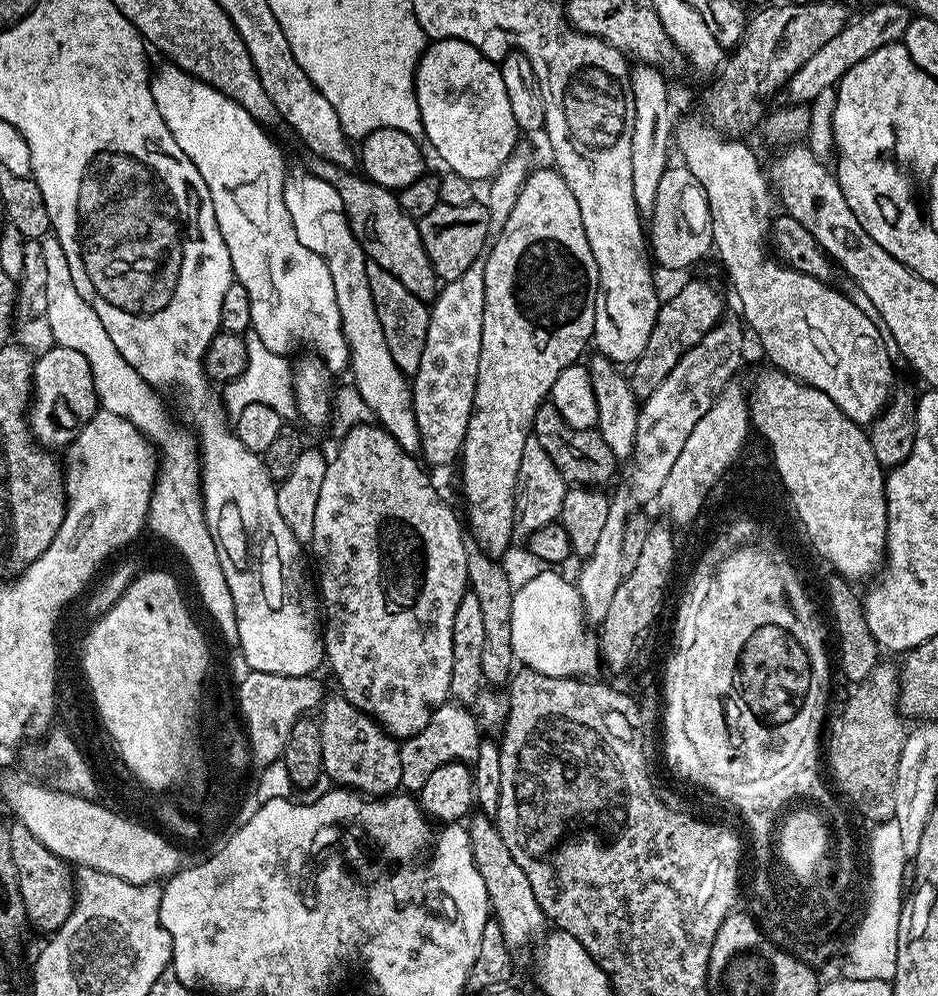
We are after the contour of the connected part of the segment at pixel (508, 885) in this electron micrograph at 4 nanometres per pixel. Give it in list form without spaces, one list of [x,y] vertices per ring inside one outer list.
[[[483,814],[473,815],[467,821],[466,827],[472,843],[474,866],[478,866],[478,874],[482,874],[482,882],[486,882],[490,912],[501,927],[502,937],[512,950],[528,948],[532,943],[535,945],[545,935],[546,917],[538,906],[538,898],[534,898],[534,890],[530,890],[530,882],[526,874],[522,874],[522,866],[518,866],[518,862],[510,858],[510,850],[506,850],[506,842],[502,842],[502,834],[489,817]]]

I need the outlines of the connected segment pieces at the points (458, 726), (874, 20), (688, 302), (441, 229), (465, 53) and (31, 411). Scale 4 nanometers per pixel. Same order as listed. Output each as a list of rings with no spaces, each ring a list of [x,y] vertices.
[[[455,702],[438,705],[434,714],[430,714],[430,722],[426,722],[426,726],[418,730],[418,734],[407,737],[400,744],[400,757],[402,758],[400,788],[412,794],[419,793],[422,782],[426,782],[426,778],[430,778],[430,774],[434,774],[438,766],[448,764],[451,760],[475,761],[481,739],[482,729],[475,715],[465,705]]]
[[[882,2],[857,19],[855,17],[791,76],[786,85],[786,93],[794,99],[791,101],[806,104],[809,103],[808,100],[818,97],[822,90],[835,87],[854,65],[874,50],[881,49],[886,44],[899,43],[911,19],[911,9],[904,2]]]
[[[688,280],[669,300],[665,299],[661,303],[654,330],[650,330],[650,342],[646,342],[646,350],[642,350],[635,364],[631,365],[628,376],[628,385],[637,401],[648,400],[650,394],[654,394],[658,386],[662,386],[666,374],[670,374],[670,370],[678,366],[682,354],[698,346],[702,338],[706,338],[709,330],[720,323],[725,315],[723,312],[724,300],[720,297],[719,290],[708,280]]]
[[[473,202],[466,206],[446,206],[438,203],[430,214],[419,220],[422,246],[427,250],[436,268],[436,275],[447,282],[459,278],[474,262],[485,255],[490,240],[488,231],[488,210],[483,203]]]
[[[458,38],[448,40],[433,40],[425,47],[416,64],[416,97],[418,98],[418,110],[422,114],[422,126],[424,127],[423,139],[428,140],[428,144],[440,155],[440,160],[444,163],[443,167],[454,174],[462,174],[462,178],[473,182],[487,182],[496,175],[502,162],[510,158],[510,154],[516,148],[518,139],[518,129],[515,124],[513,111],[510,110],[509,95],[506,94],[505,83],[502,82],[500,64],[491,55],[479,52],[470,42],[462,42]]]
[[[51,346],[32,365],[32,398],[26,413],[33,441],[44,450],[67,449],[74,433],[83,428],[96,415],[96,391],[98,385],[90,370],[90,362],[78,354],[59,346]]]

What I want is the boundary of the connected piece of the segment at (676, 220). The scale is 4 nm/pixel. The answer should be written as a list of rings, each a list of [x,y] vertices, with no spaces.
[[[667,167],[658,183],[657,201],[654,202],[654,212],[650,219],[651,257],[657,265],[660,263],[662,267],[676,272],[679,268],[688,268],[698,263],[707,254],[708,248],[710,252],[712,247],[712,223],[706,190],[688,168]]]

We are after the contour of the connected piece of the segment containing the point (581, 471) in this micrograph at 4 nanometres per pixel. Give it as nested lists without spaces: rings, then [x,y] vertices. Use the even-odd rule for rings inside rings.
[[[545,402],[534,414],[531,435],[536,436],[542,448],[550,456],[554,466],[561,472],[561,476],[572,486],[604,486],[604,483],[616,472],[618,461],[615,454],[606,446],[596,428],[578,430],[572,428],[558,414],[558,410],[551,402]]]

